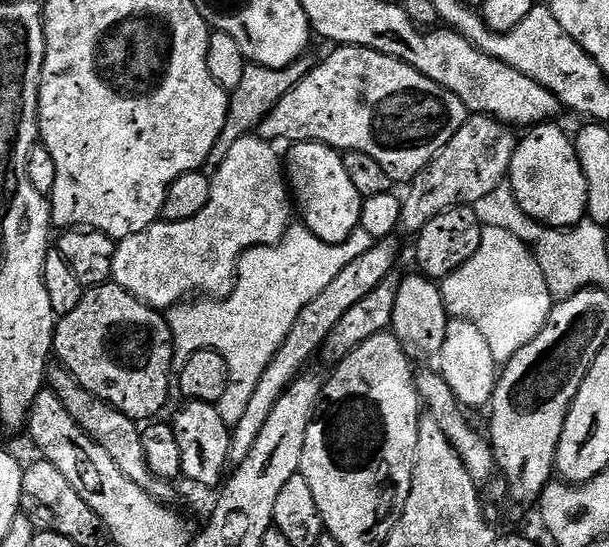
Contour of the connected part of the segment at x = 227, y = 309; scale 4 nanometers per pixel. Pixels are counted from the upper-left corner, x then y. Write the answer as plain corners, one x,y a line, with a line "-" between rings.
294,222
279,244
250,248
238,259
238,274
230,296
198,298
169,309
175,369
182,369
188,358
200,350
219,352
224,362
228,362
230,381
228,390
224,390
224,398
217,402
218,413
227,418
244,414
256,386
260,386
260,374
264,374
284,338
288,338
288,330
292,330
292,322
296,322
300,310
319,296
344,266
360,258
360,254
368,254
374,243
362,227
358,227
343,244
320,242
305,224

